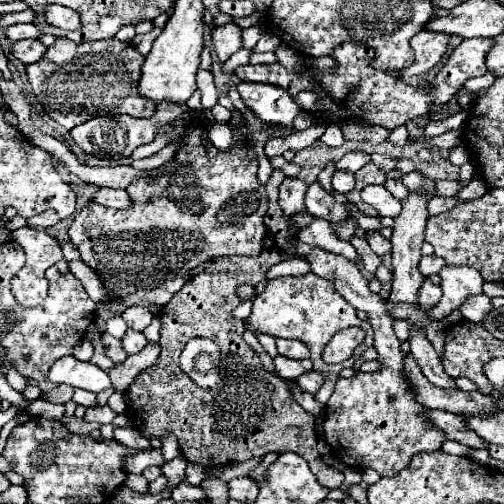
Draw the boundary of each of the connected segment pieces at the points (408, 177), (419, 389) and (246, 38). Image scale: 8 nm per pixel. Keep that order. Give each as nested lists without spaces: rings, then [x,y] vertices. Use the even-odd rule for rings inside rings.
[[[409,172],[409,174],[405,174],[401,180],[403,180],[403,184],[405,184],[407,190],[419,190],[419,188],[423,188],[423,190],[427,190],[431,196],[435,194],[435,182],[429,180],[429,178],[425,178],[425,176],[419,174],[419,172]]]
[[[409,354],[403,360],[403,374],[411,382],[415,400],[425,406],[425,408],[437,408],[437,410],[447,410],[453,414],[471,414],[477,416],[481,412],[493,414],[497,412],[497,406],[493,400],[481,392],[463,392],[459,388],[437,388],[425,380],[421,368],[415,364],[413,356]]]
[[[251,26],[247,30],[243,30],[243,48],[247,50],[253,50],[255,44],[259,42],[259,38],[265,34],[265,28],[263,26]]]

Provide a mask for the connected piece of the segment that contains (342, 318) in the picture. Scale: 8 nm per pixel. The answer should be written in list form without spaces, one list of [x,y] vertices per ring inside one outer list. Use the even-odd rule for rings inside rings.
[[[307,272],[303,276],[285,276],[285,278],[275,278],[265,286],[265,292],[261,292],[251,306],[251,316],[245,320],[245,328],[249,332],[261,332],[269,334],[275,338],[287,338],[287,340],[301,340],[309,346],[311,350],[311,362],[313,370],[319,370],[325,374],[325,382],[321,390],[315,394],[315,400],[321,404],[327,404],[327,400],[333,394],[335,382],[339,378],[339,372],[343,368],[349,368],[355,364],[355,360],[365,352],[365,348],[373,346],[373,330],[367,322],[359,320],[355,316],[355,308],[335,290],[331,280],[319,278],[313,272]],[[349,326],[359,326],[365,330],[365,340],[353,350],[351,358],[345,360],[343,364],[325,364],[321,360],[321,352],[327,346],[327,342],[333,338],[335,332],[349,328]]]

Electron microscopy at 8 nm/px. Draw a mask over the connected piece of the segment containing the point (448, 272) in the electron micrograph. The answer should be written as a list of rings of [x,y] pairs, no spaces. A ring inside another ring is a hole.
[[[447,264],[445,268],[441,268],[439,276],[441,276],[443,298],[433,308],[433,320],[441,320],[441,318],[449,316],[449,312],[455,310],[457,306],[461,306],[467,296],[481,294],[483,278],[475,268]]]

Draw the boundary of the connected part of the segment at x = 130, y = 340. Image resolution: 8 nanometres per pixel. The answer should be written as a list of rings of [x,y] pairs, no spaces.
[[[127,330],[125,332],[125,336],[121,338],[121,342],[123,342],[123,348],[127,350],[127,354],[137,354],[137,352],[141,352],[143,350],[143,334],[141,332],[137,332],[137,330]]]

